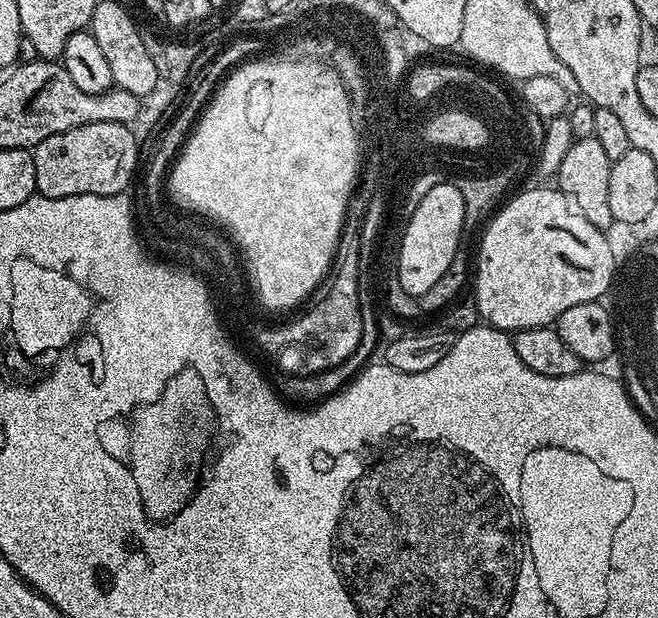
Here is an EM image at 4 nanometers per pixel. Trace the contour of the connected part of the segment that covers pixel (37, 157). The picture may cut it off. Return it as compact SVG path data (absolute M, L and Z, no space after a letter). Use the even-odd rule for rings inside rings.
M90 122L86 126L78 126L74 130L46 138L46 142L31 149L37 193L46 198L74 198L78 194L103 196L105 192L116 192L117 188L123 188L129 172L141 163L140 148L136 141L138 136L135 131L126 132L124 128L117 127L116 122Z

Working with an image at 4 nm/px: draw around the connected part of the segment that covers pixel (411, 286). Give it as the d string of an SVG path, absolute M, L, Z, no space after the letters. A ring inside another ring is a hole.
M441 182L427 191L422 202L418 203L400 240L400 253L394 259L394 275L402 284L403 290L412 296L420 297L450 270L450 262L461 255L460 239L466 236L464 219L466 218L466 202L459 183Z

